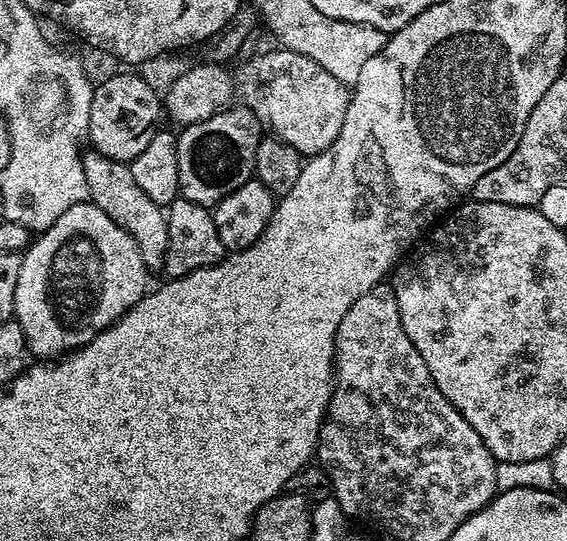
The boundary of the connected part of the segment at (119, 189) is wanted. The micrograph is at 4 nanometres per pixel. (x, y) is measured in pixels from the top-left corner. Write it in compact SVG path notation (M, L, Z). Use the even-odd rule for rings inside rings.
M85 151L81 154L83 175L87 175L89 201L99 206L119 227L123 227L135 239L139 255L143 255L146 270L164 270L167 255L167 213L162 206L151 203L151 198L135 183L128 164L116 161L96 151Z

